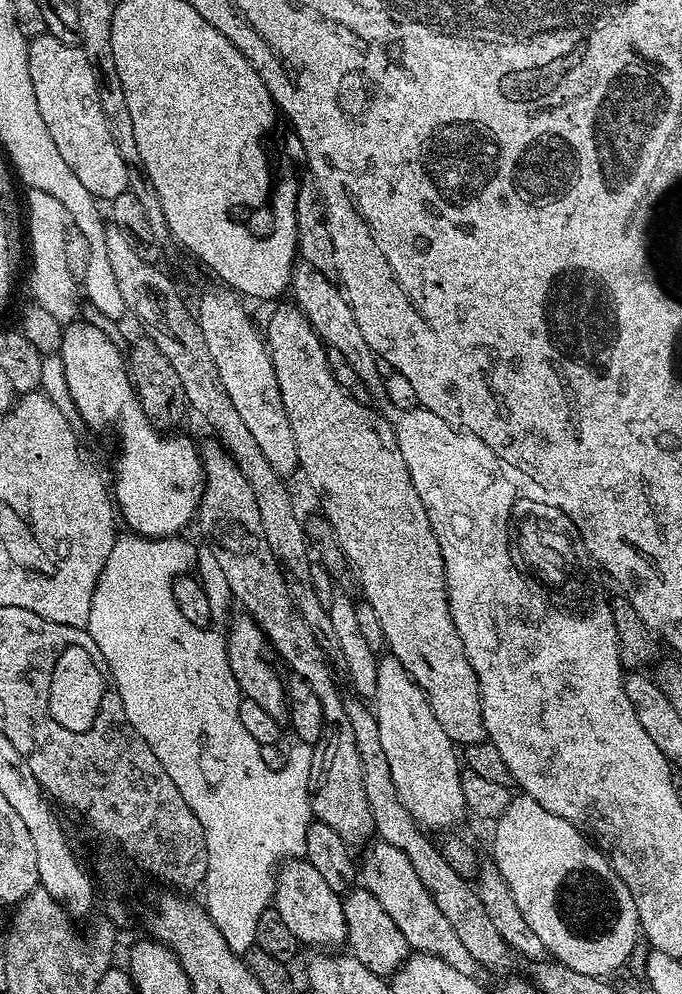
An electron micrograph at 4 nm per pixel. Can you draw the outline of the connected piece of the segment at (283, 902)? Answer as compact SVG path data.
M293 858L279 869L276 877L274 910L286 922L286 927L294 933L301 945L317 944L320 950L336 950L347 941L344 902L341 893L330 890L318 870L303 858Z

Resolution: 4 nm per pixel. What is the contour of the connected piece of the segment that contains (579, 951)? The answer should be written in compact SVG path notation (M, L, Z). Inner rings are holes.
M516 794L511 797L509 805L500 817L494 821L496 829L492 832L492 856L491 863L496 865L496 869L506 878L506 886L510 886L510 894L514 894L514 902L518 902L518 910L522 910L522 918L542 938L542 946L546 946L549 957L552 960L564 964L570 970L578 970L578 974L587 976L599 976L601 978L611 977L611 972L616 972L632 956L632 951L636 948L636 939L641 939L640 923L638 922L638 906L634 906L634 897L630 895L630 890L622 878L610 866L610 862L604 856L604 853L592 843L588 837L581 834L566 818L558 818L558 814L550 814L550 810L545 810L543 806L538 806L534 798L523 794Z

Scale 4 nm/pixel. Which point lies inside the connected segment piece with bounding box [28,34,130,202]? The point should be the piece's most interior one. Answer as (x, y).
(69, 105)

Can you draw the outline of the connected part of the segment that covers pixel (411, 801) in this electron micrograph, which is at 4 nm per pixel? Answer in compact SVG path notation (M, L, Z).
M384 655L376 661L378 690L374 711L390 775L394 777L398 798L402 798L416 823L429 833L443 834L455 829L455 824L466 816L460 785L462 764L452 739L442 730L438 718L434 718L434 710L430 710L430 702L418 682L414 682L396 656Z

